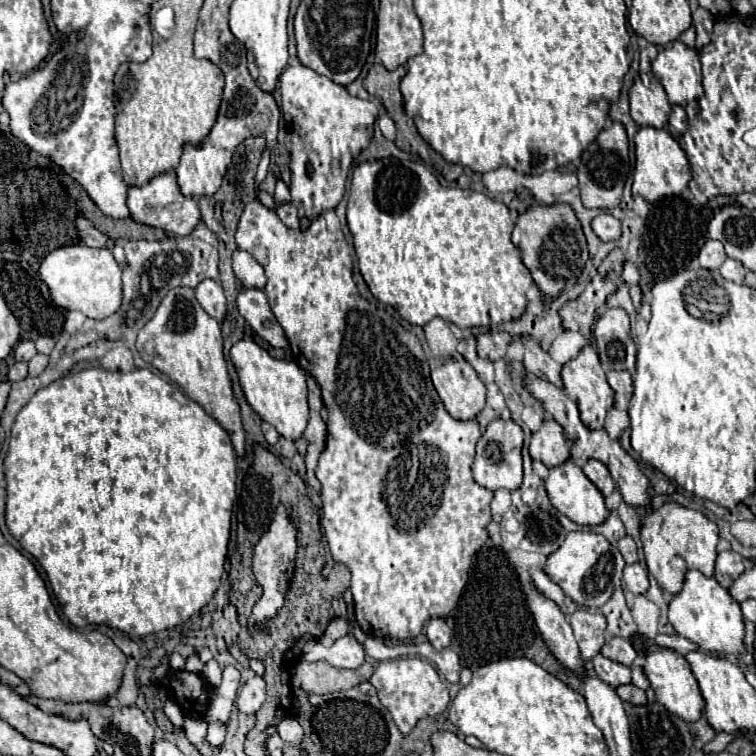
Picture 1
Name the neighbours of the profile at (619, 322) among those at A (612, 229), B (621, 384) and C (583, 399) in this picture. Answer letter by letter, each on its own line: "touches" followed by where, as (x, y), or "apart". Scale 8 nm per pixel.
A: apart
B: touches (615, 369)
C: touches (599, 358)

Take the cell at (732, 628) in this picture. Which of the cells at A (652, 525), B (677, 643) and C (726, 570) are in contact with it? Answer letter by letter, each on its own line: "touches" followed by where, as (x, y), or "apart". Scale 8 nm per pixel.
A: touches (683, 578)
B: touches (689, 640)
C: touches (719, 583)

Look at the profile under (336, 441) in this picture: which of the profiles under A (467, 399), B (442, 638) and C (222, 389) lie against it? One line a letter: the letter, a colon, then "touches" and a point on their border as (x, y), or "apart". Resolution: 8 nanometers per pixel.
A: touches (443, 403)
B: touches (430, 618)
C: apart

